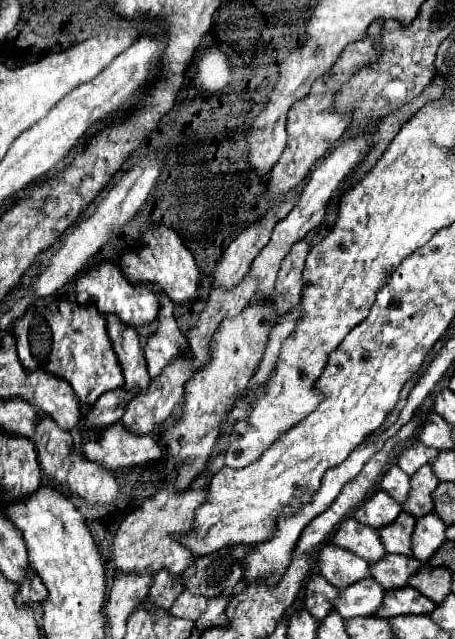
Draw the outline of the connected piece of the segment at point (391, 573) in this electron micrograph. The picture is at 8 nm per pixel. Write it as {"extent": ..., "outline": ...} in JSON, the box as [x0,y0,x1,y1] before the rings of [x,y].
{"extent":[373,555,423,591],"outline":[[[385,555],[381,561],[373,563],[373,579],[381,583],[385,591],[407,587],[409,579],[421,569],[423,565],[413,557],[401,557],[401,555]]]}

